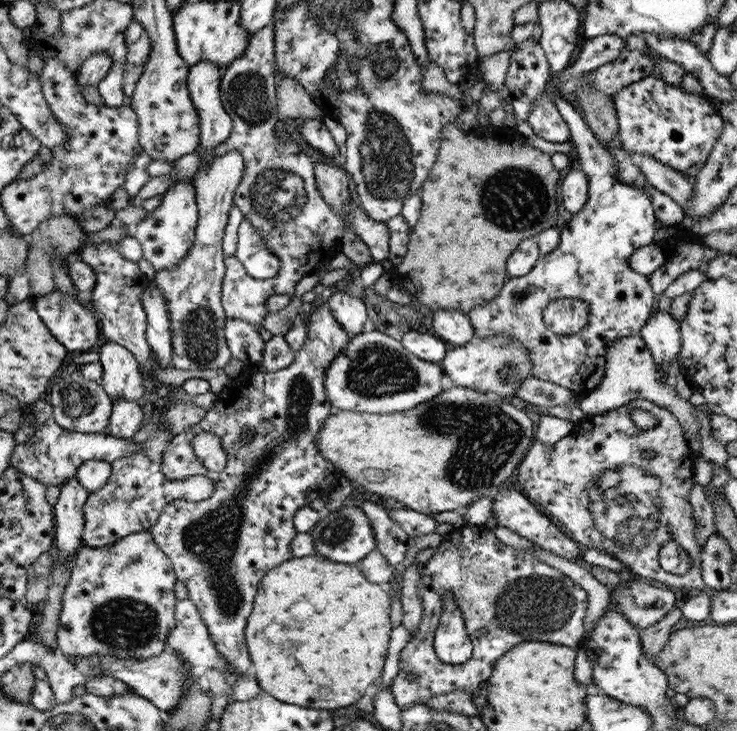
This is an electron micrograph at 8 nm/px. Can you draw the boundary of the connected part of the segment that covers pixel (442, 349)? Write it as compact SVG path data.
M409 331L404 334L401 341L402 347L420 360L440 363L448 353L445 342L438 336L429 335L423 331Z

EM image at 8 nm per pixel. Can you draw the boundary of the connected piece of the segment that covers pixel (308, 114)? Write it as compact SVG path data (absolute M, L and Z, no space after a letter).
M278 77L276 80L276 98L278 112L282 119L290 117L312 120L312 118L324 116L312 96L295 80Z

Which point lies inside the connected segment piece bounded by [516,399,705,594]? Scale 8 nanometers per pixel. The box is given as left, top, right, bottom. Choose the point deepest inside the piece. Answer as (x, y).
(595, 482)

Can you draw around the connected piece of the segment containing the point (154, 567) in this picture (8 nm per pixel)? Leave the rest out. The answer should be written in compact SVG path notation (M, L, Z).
M149 531L134 533L101 548L82 546L74 558L70 580L62 595L58 623L58 649L78 661L92 655L113 656L120 659L149 659L166 650L164 639L176 625L174 594L176 572L166 554L157 546Z

